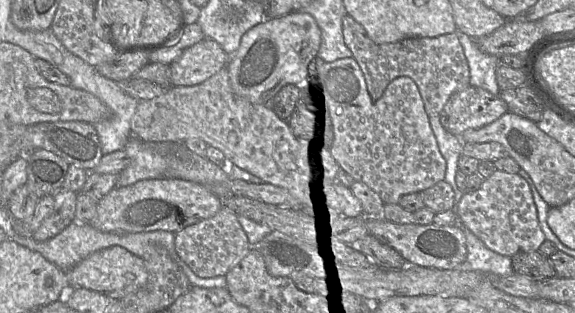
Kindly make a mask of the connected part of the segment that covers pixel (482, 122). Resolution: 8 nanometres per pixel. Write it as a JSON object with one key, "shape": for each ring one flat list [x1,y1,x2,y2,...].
{"shape":[[469,85,451,95,439,117,448,132,460,137,466,130,484,127,508,111,499,95]]}

